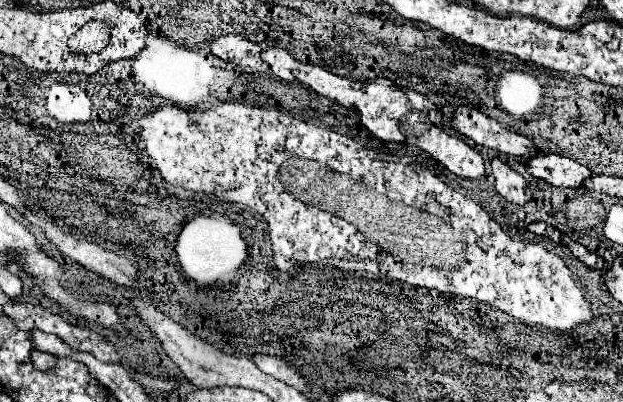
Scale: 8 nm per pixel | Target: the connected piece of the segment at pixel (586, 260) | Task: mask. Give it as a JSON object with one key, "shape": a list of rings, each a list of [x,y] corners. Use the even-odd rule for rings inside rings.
{"shape":[[[563,238],[563,242],[565,242],[565,246],[567,246],[583,264],[587,264],[589,268],[605,268],[605,266],[607,266],[603,258],[599,258],[599,256],[597,256],[595,252],[591,252],[589,248],[573,242],[571,238]]]}

